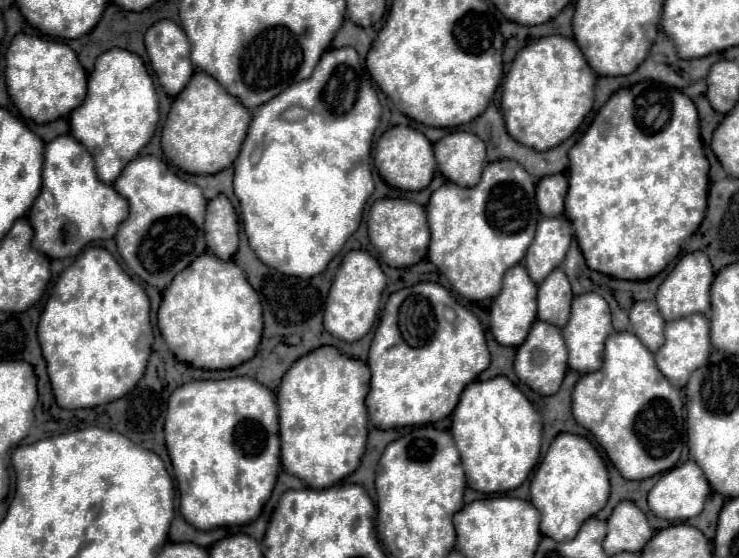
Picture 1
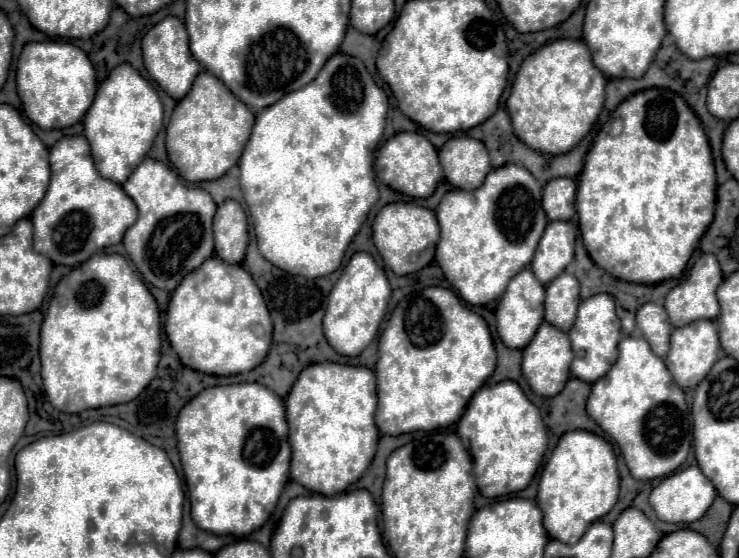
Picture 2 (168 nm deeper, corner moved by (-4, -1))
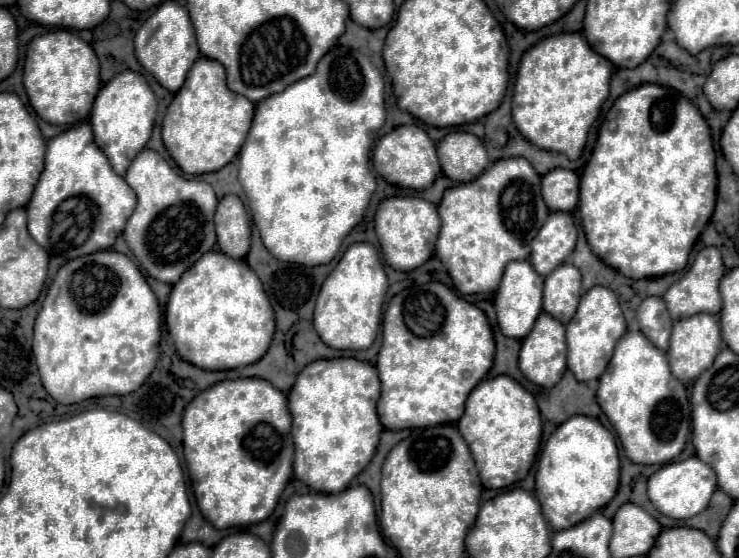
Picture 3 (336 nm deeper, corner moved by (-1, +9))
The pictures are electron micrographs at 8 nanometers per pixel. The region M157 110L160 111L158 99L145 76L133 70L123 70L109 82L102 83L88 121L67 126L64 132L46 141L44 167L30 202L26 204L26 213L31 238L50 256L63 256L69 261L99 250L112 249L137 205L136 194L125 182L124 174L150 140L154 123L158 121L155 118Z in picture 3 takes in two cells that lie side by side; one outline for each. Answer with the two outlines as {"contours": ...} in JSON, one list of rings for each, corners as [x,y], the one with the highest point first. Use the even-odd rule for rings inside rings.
{"contours":[[[[123,70],[100,86],[100,93],[97,93],[96,101],[93,101],[88,123],[93,129],[96,146],[105,153],[111,168],[119,176],[124,177],[133,159],[145,149],[154,123],[158,121],[155,118],[157,110],[160,111],[158,99],[150,83],[140,72]]],[[[82,121],[46,141],[41,177],[26,204],[28,231],[50,256],[63,256],[69,261],[112,249],[136,205],[134,190],[114,172],[105,153],[96,146],[88,121]]]]}

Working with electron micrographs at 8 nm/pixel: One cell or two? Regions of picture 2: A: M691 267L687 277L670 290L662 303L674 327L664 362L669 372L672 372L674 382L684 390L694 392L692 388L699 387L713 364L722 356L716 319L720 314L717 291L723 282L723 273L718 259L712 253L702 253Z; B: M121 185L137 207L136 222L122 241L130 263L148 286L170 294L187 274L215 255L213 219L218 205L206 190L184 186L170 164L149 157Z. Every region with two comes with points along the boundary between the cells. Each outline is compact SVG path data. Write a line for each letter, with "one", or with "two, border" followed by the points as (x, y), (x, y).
A: two, border (715, 321), (711, 319), (696, 319), (686, 325), (674, 328)
B: one

